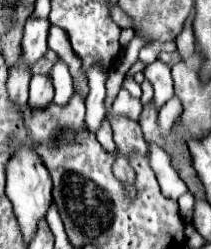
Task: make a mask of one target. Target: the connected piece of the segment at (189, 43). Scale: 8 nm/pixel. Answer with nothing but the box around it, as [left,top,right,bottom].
[175,16,195,60]

